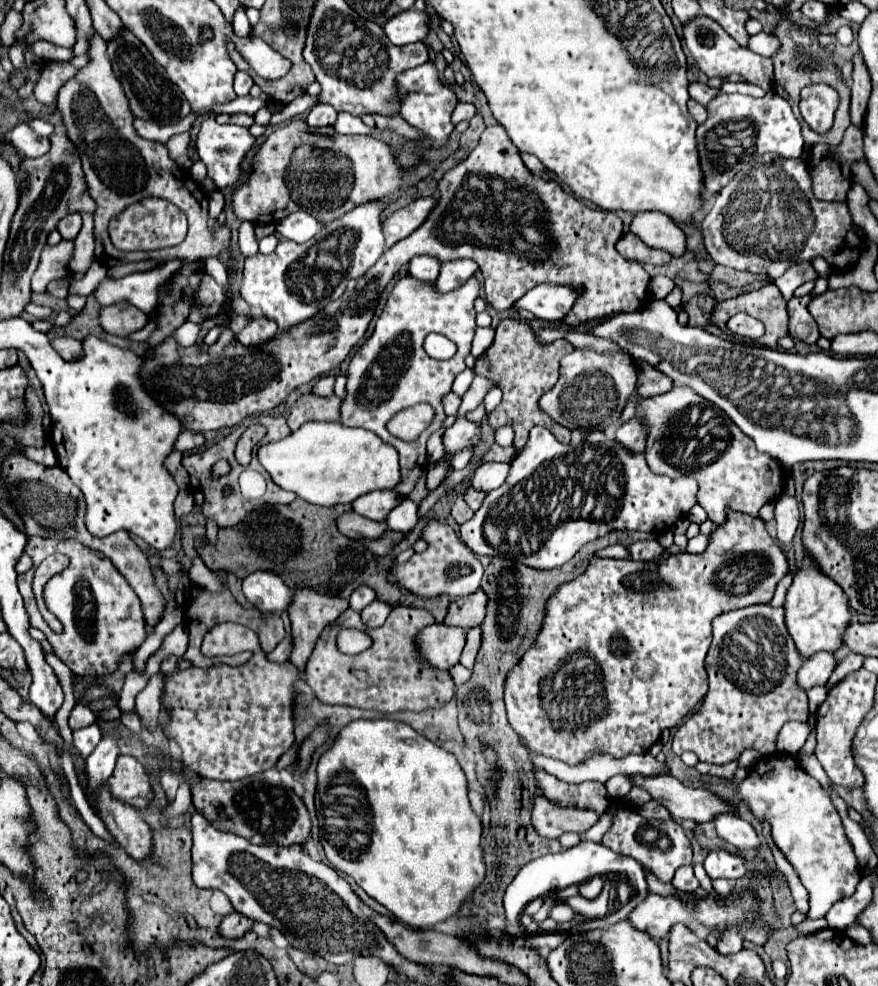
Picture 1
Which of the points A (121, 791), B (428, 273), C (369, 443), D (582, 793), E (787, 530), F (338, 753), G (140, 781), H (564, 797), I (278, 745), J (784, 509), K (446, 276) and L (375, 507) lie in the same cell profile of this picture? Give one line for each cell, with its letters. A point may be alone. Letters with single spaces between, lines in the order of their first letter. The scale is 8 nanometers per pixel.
A G
B
C
D H
E J
F
I
K
L

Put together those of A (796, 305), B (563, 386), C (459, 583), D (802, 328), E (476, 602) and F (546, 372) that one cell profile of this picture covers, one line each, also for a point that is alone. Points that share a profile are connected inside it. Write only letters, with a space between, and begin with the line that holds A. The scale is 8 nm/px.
A D
B
C
E
F

